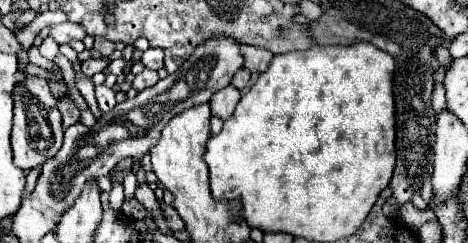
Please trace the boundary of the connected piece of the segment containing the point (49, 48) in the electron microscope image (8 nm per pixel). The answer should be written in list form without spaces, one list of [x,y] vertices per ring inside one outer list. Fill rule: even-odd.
[[[47,37],[41,44],[41,53],[43,57],[53,61],[60,53],[59,46],[51,37]]]

